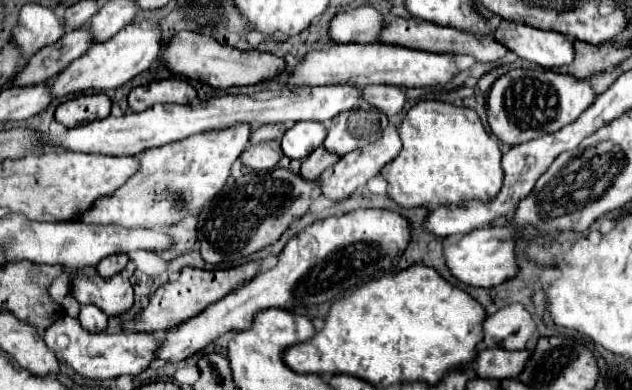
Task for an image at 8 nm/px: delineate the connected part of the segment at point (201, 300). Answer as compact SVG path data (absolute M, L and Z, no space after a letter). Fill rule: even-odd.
M261 260L255 262L247 262L241 264L237 268L229 268L229 270L199 270L199 268L185 268L179 276L179 280L175 282L167 282L163 284L153 298L149 300L149 304L139 312L137 322L125 322L125 330L137 330L137 332L165 332L169 328L175 328L179 324L183 324L185 320L201 314L209 304L221 300L223 296L227 296L231 290L235 290L237 286L249 282L251 278L255 278L261 270Z

